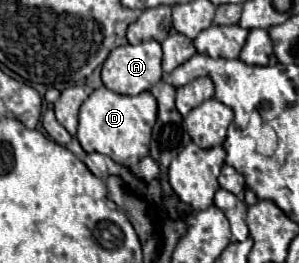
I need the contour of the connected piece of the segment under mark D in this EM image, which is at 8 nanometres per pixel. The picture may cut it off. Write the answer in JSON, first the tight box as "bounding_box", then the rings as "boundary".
{"bounding_box":[77,87,157,167],"boundary":[[[99,87],[81,105],[77,139],[87,153],[99,151],[103,155],[109,155],[115,163],[131,167],[137,165],[149,153],[149,141],[155,119],[157,119],[157,101],[149,91],[129,97],[113,93],[107,87]]]}

